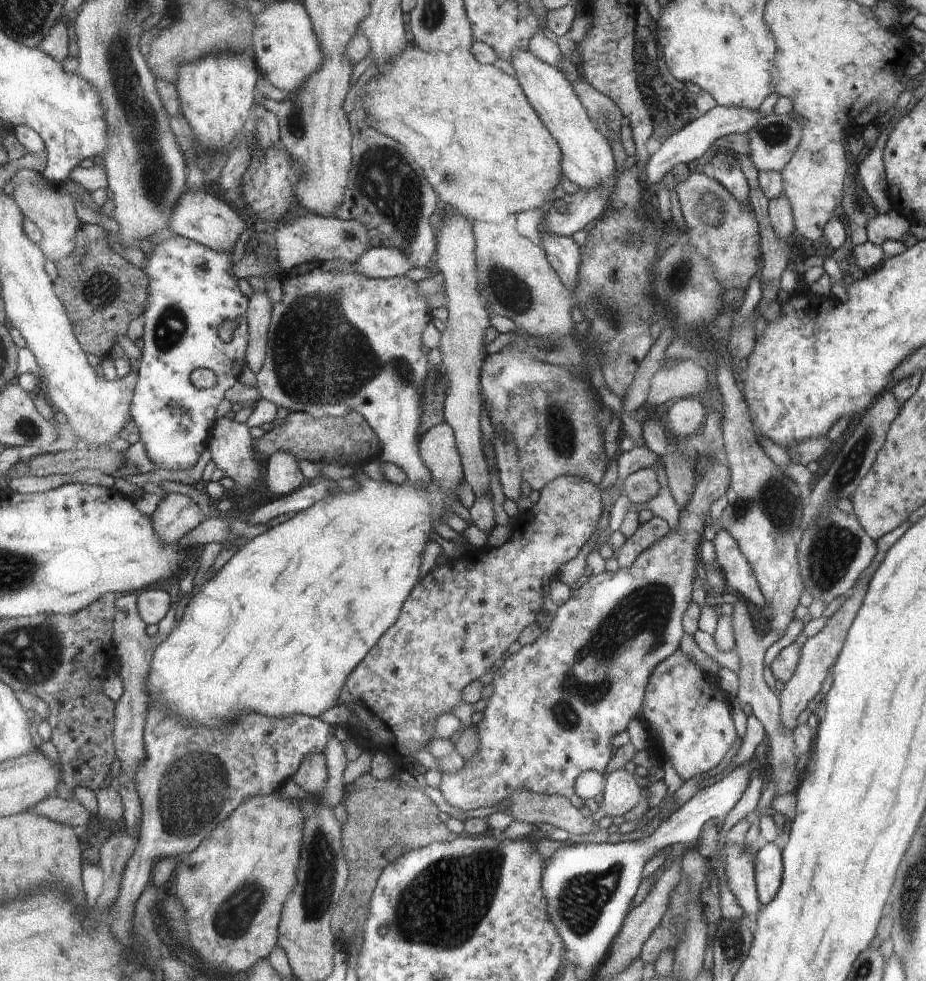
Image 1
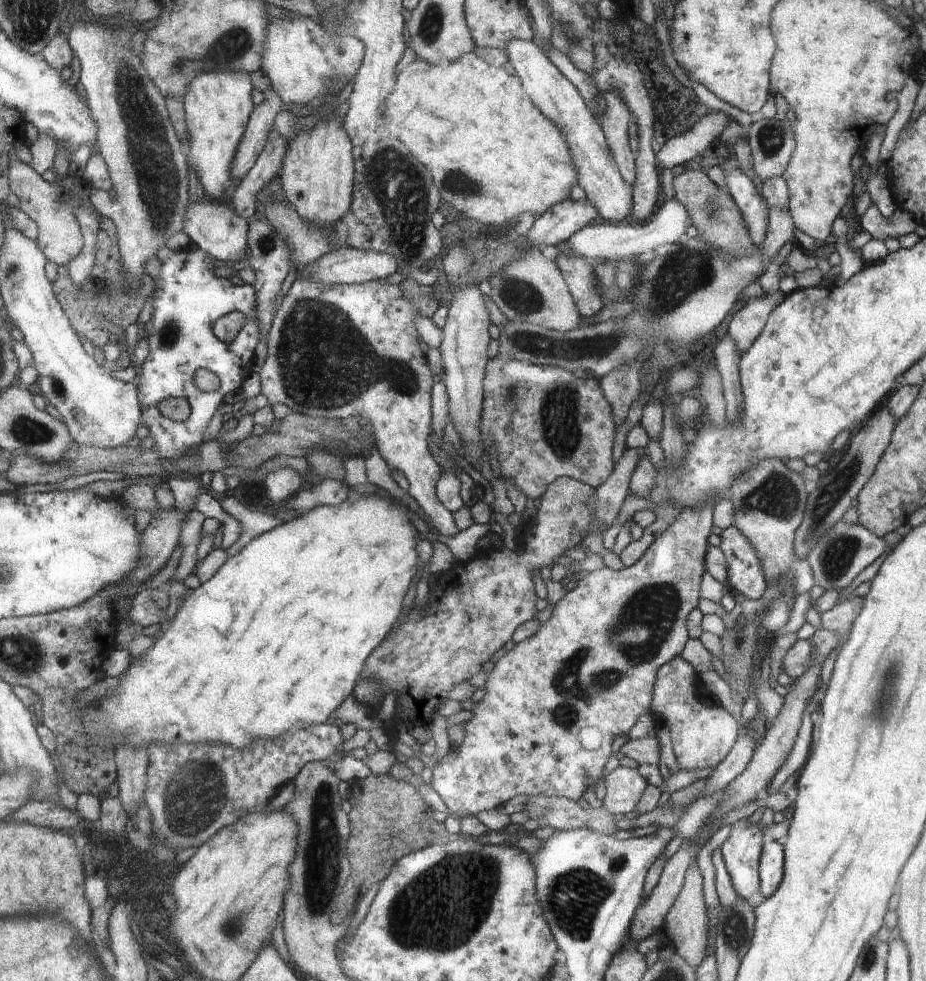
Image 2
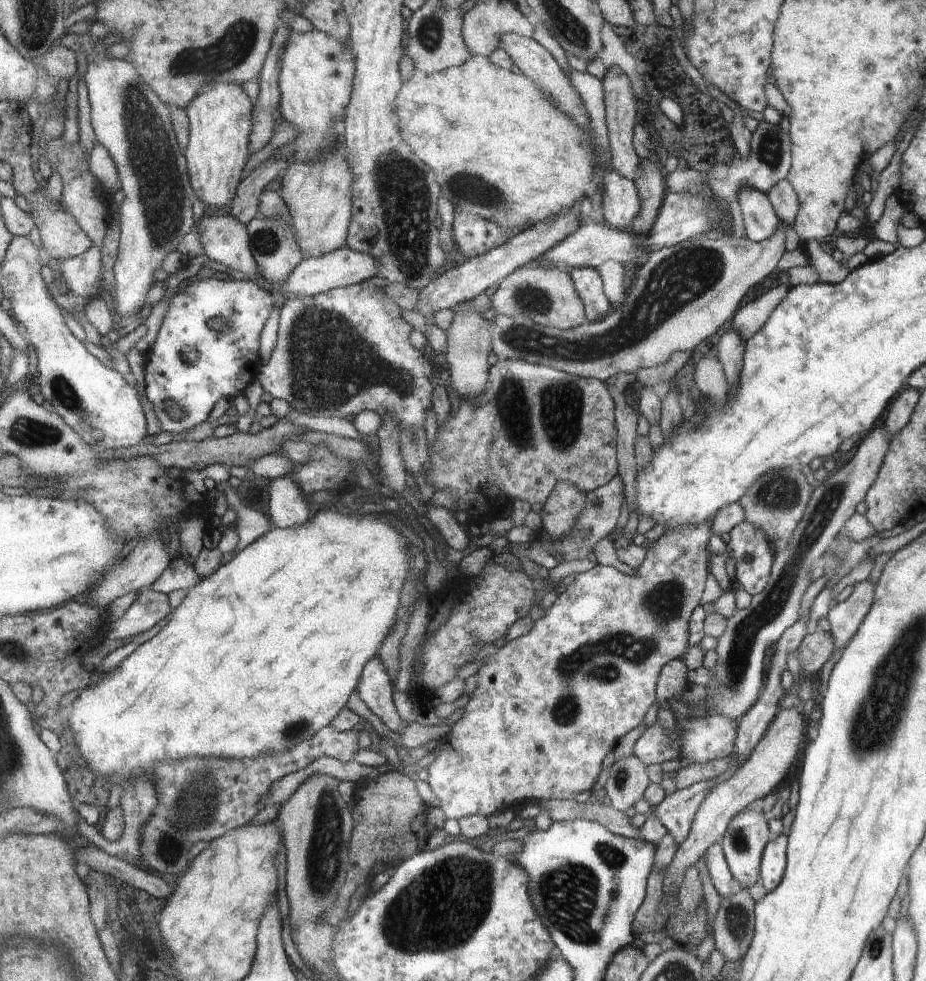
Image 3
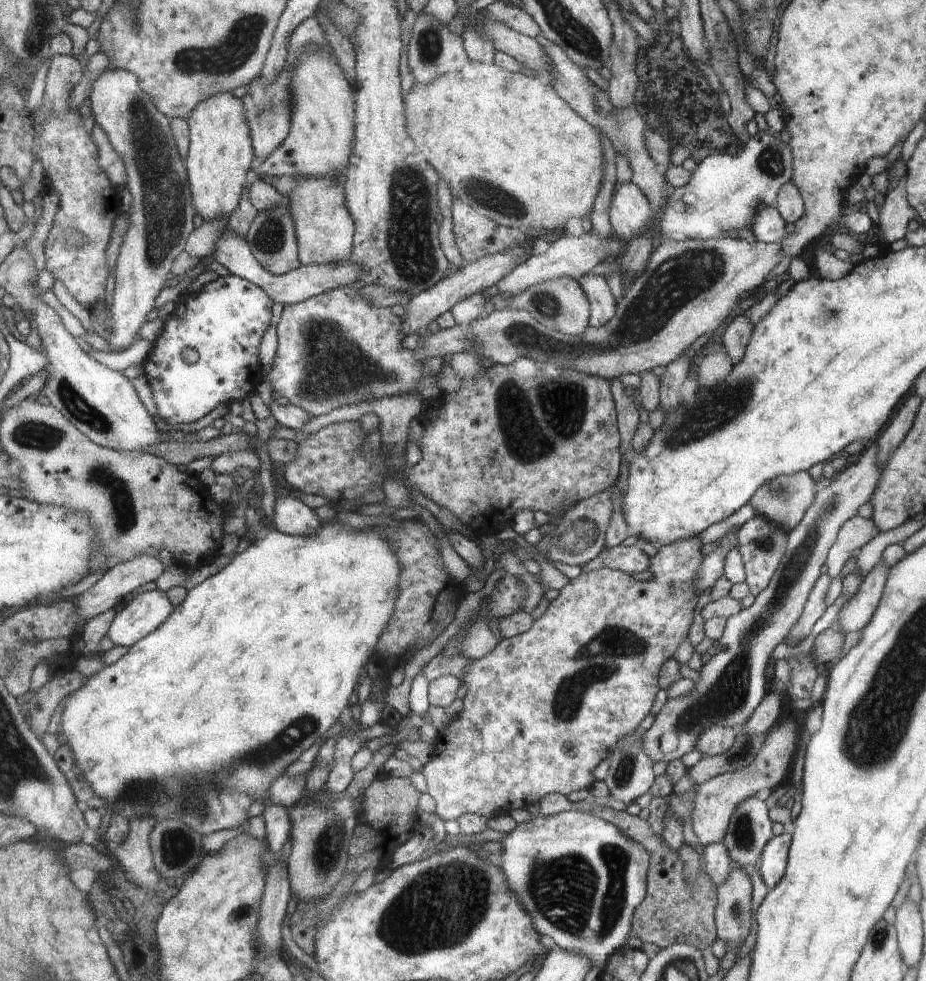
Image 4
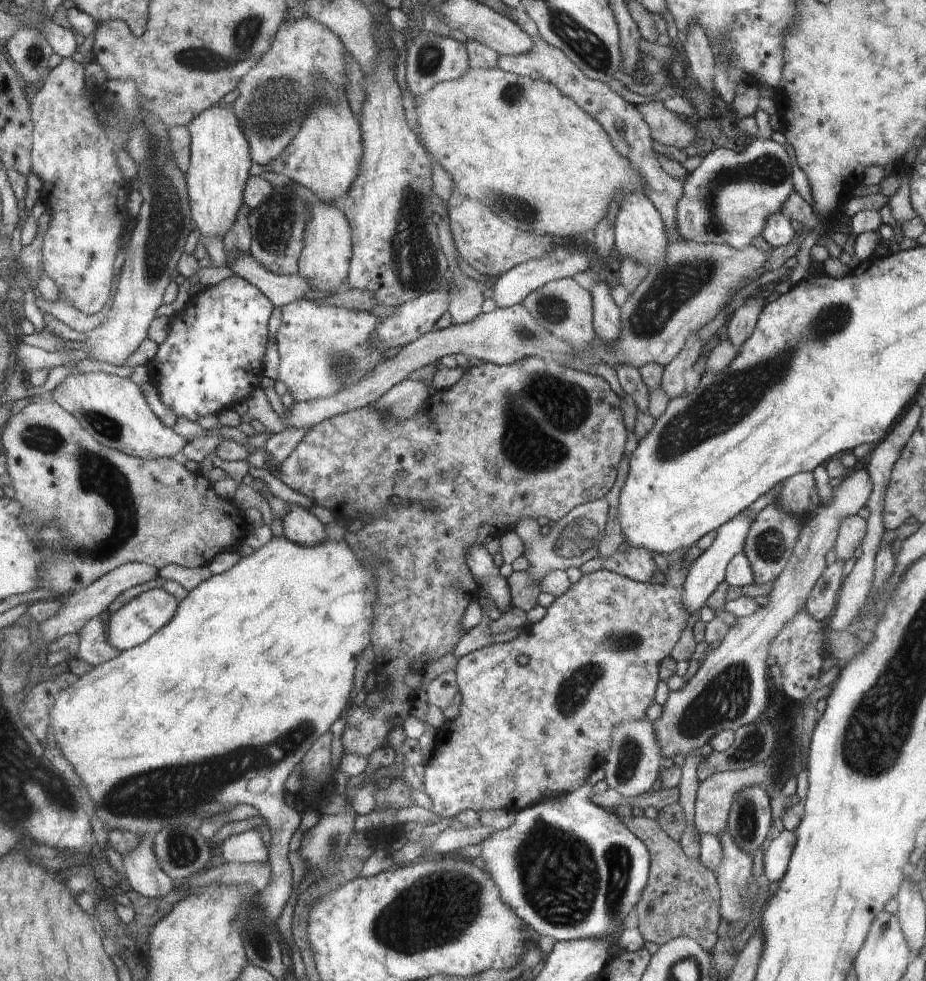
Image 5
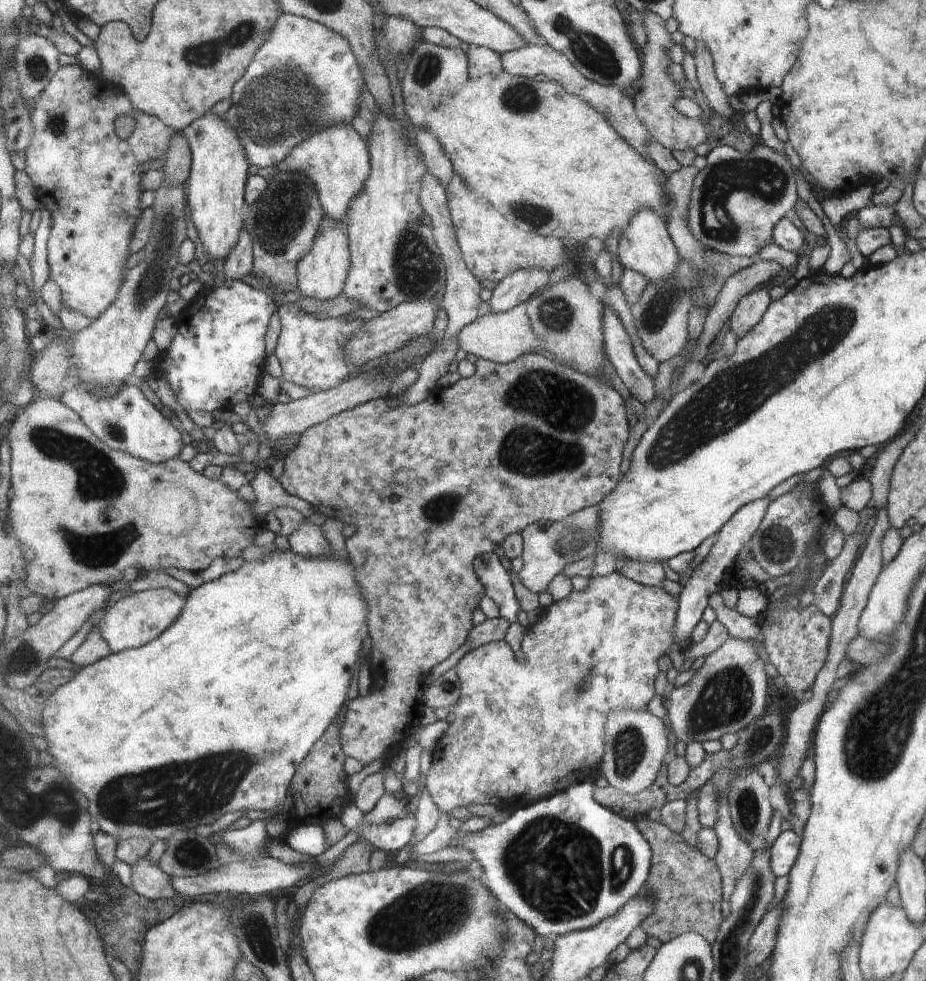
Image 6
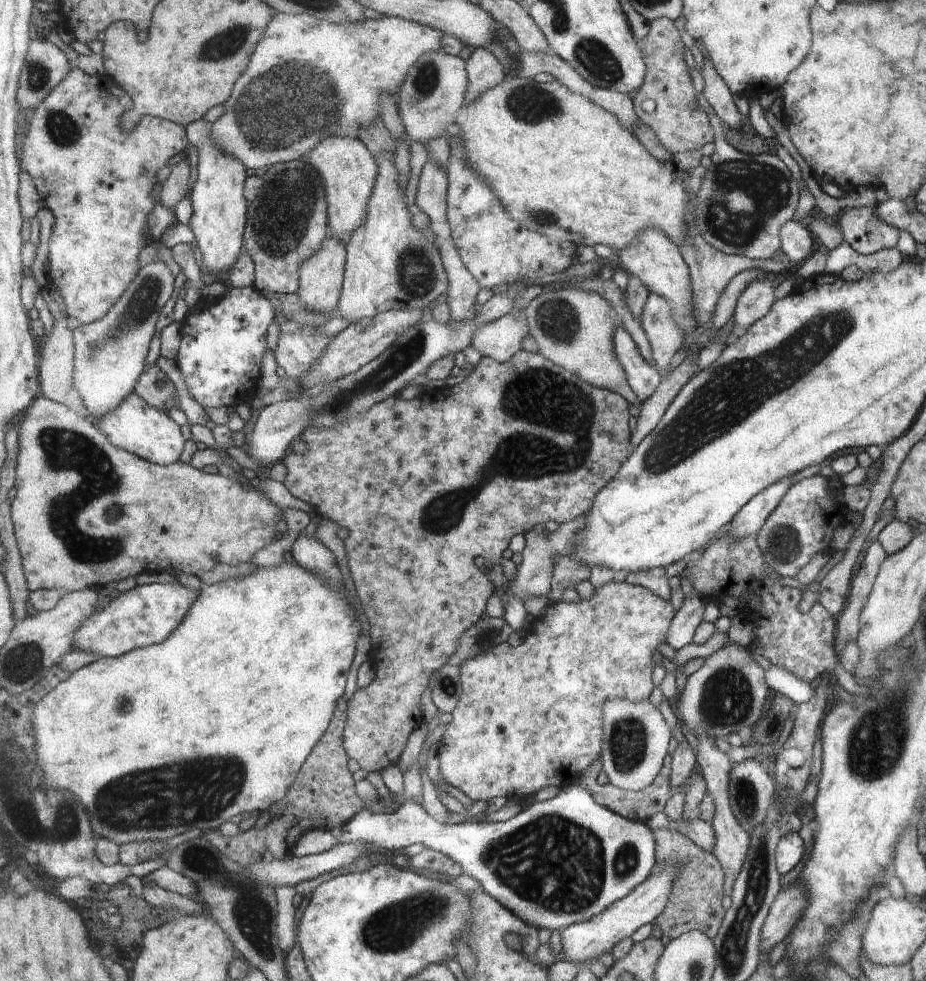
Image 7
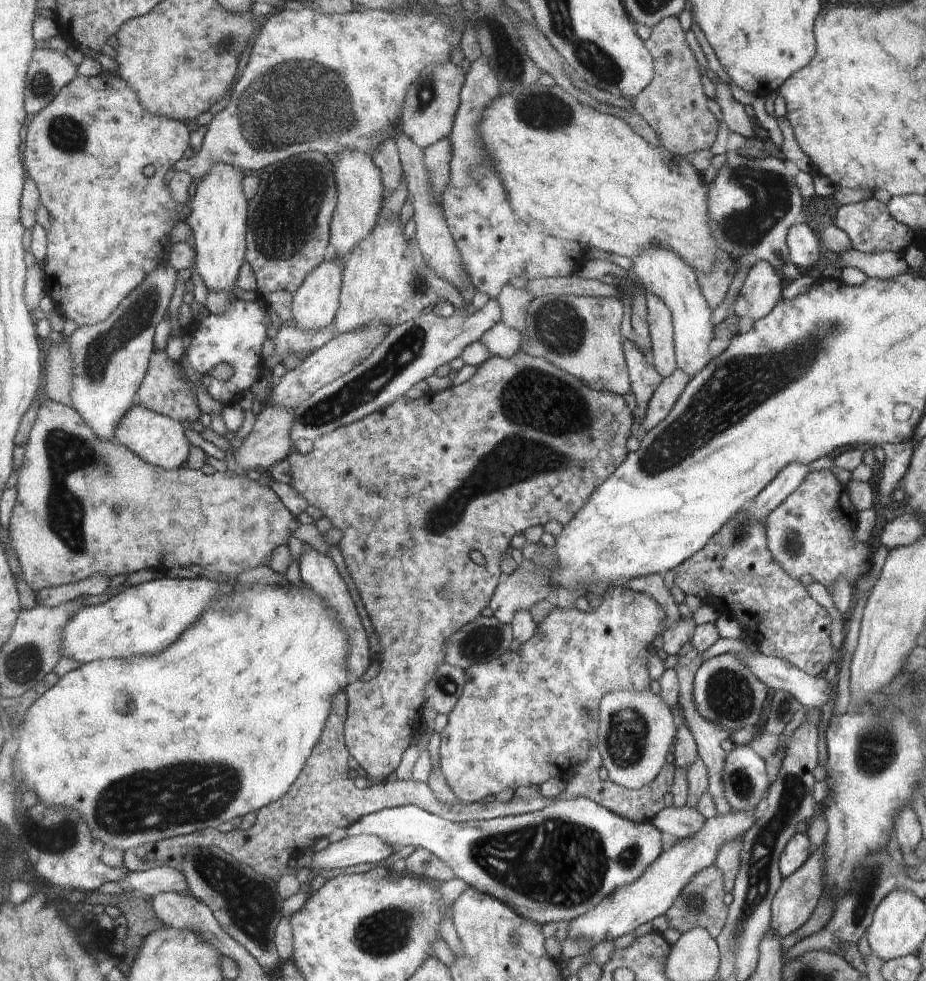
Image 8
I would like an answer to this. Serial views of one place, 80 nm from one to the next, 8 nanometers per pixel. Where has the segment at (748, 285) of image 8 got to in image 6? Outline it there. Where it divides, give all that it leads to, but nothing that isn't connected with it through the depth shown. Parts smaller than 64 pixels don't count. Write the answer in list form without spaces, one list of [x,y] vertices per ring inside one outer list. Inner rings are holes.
[[[756,288],[741,298],[730,318],[731,331],[738,340],[760,322],[771,302],[769,292],[762,288]]]

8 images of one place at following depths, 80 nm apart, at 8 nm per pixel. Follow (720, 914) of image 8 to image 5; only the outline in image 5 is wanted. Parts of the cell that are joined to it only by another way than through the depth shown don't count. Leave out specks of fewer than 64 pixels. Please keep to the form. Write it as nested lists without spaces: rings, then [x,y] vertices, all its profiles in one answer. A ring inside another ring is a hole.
[[[609,810],[618,815],[630,831],[638,836],[652,852],[650,879],[637,903],[638,930],[646,942],[663,946],[666,942],[688,936],[698,940],[711,952],[718,939],[721,893],[717,874],[708,870],[700,858],[684,854],[680,842],[676,842],[662,830],[654,819],[634,817],[629,812]]]

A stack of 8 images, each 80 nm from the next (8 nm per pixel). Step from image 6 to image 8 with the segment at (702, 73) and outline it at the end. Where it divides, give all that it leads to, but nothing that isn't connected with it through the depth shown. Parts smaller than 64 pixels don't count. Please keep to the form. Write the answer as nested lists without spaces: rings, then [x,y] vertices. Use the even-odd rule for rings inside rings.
[[[720,79],[715,82],[714,100],[721,110],[721,123],[728,126],[729,130],[749,139],[754,134],[754,118],[750,118],[744,111],[744,105],[734,99],[730,85]]]

